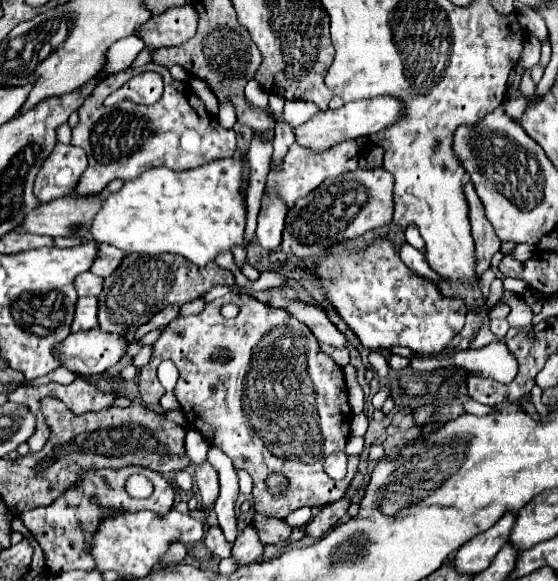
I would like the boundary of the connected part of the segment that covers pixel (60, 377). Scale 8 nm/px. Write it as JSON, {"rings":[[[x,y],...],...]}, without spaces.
{"rings":[[[61,366],[50,374],[47,374],[46,376],[42,376],[30,381],[25,381],[25,384],[27,386],[37,386],[41,384],[47,384],[49,382],[57,382],[67,385],[73,382],[75,378],[76,375],[74,373]]]}

